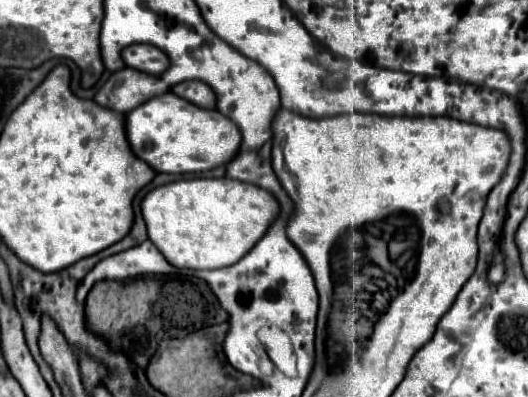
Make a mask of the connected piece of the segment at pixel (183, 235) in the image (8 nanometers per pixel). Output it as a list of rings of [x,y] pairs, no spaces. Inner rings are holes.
[[[181,179],[155,187],[141,201],[147,235],[173,267],[221,269],[237,263],[279,213],[271,193],[257,185],[221,179]]]

